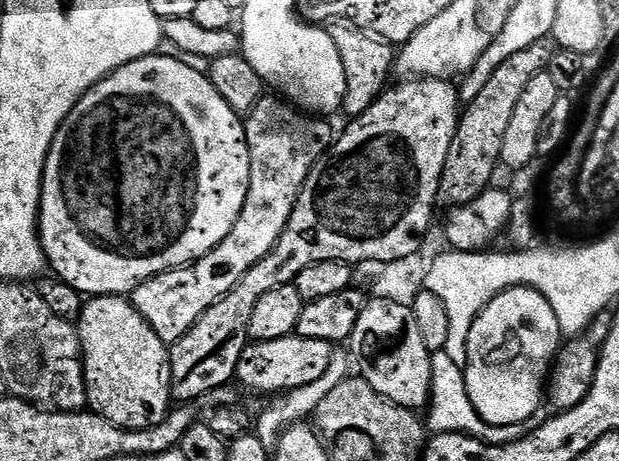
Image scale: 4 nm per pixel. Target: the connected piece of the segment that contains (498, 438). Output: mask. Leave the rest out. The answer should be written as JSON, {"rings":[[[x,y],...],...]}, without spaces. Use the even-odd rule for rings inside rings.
{"rings":[[[444,351],[433,354],[430,362],[432,363],[432,383],[430,384],[430,403],[424,417],[424,424],[431,434],[467,433],[468,436],[487,441],[490,445],[507,445],[510,441],[536,431],[536,427],[542,425],[544,417],[541,412],[534,413],[520,425],[490,425],[478,414],[476,407],[472,407],[466,390],[464,370],[456,367],[456,363],[452,363],[452,359],[448,359]]]}

